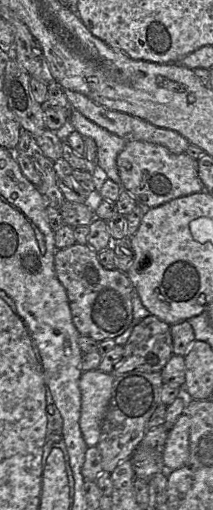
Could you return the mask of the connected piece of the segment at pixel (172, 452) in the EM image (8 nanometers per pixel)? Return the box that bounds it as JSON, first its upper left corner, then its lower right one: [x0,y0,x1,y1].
[162,413,190,470]

